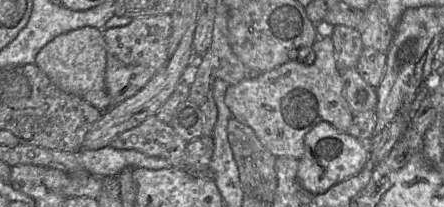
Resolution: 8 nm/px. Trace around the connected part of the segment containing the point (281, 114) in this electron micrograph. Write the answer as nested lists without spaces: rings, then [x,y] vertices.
[[[319,37],[312,45],[315,60],[312,64],[304,64],[294,56],[292,60],[277,68],[259,73],[257,76],[248,76],[241,82],[227,88],[225,103],[236,118],[242,124],[250,127],[260,142],[275,157],[293,157],[300,159],[304,152],[305,135],[321,121],[327,121],[334,128],[342,132],[348,132],[355,117],[346,99],[343,96],[343,82],[341,73],[336,66],[335,49],[332,38]]]

